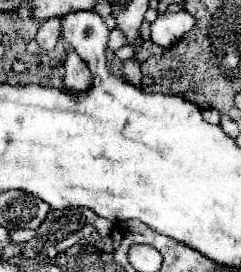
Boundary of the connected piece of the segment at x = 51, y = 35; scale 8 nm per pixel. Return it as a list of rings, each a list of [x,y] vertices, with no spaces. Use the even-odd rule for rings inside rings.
[[[51,18],[51,20],[47,20],[47,22],[39,28],[39,32],[37,32],[37,36],[35,36],[41,52],[53,50],[59,38],[61,38],[61,18]]]

